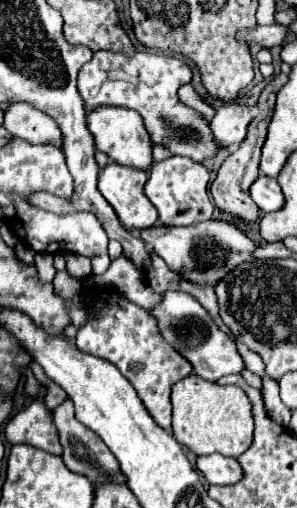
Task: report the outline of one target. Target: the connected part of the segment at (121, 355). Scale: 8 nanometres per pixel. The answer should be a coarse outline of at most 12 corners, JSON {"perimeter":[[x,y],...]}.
{"perimeter":[[110,287],[78,349],[116,365],[170,431],[170,387],[192,363],[148,309]]}

